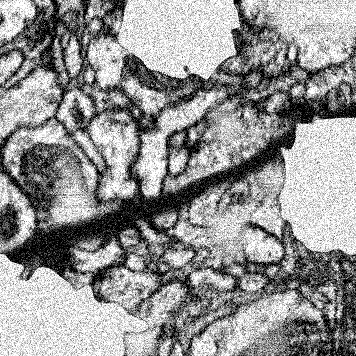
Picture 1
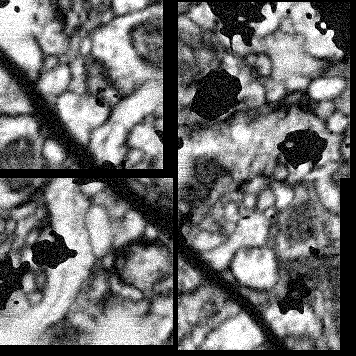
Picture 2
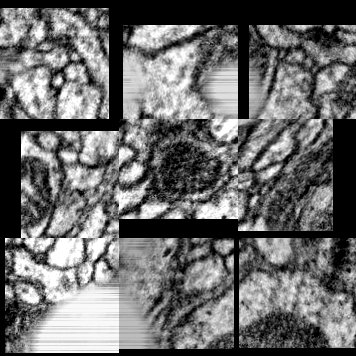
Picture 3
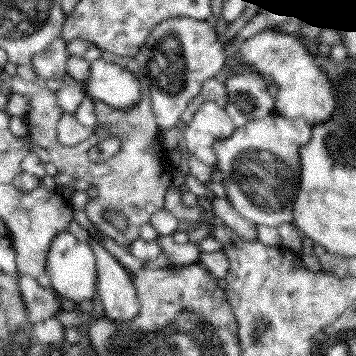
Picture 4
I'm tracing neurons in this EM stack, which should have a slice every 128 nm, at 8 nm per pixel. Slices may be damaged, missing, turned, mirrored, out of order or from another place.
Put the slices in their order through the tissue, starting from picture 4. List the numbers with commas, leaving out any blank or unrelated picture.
4, 1, 2, 3

